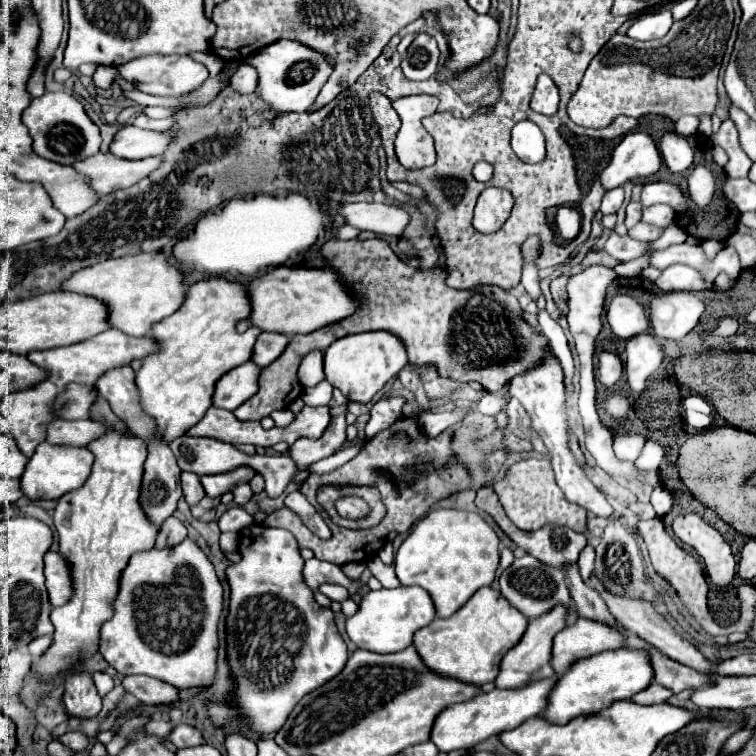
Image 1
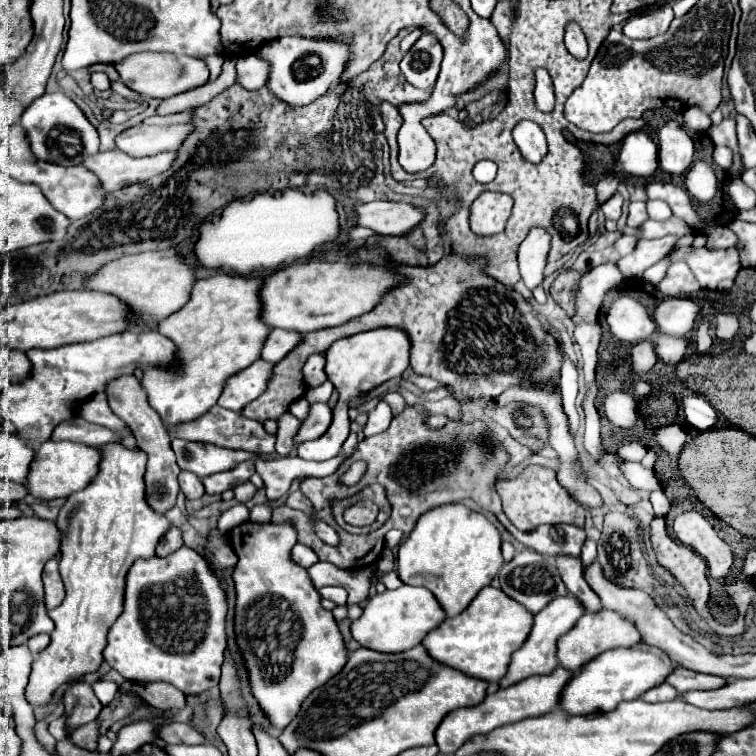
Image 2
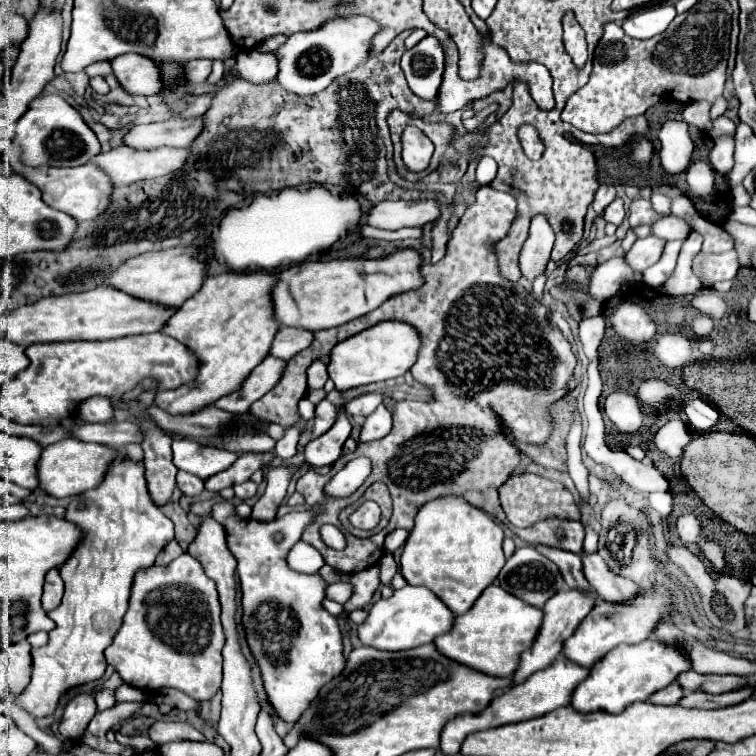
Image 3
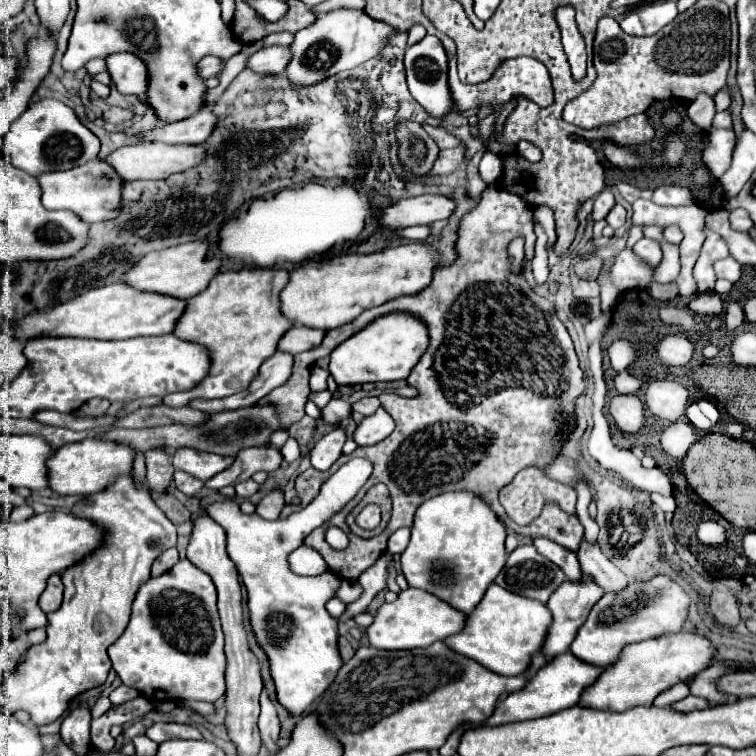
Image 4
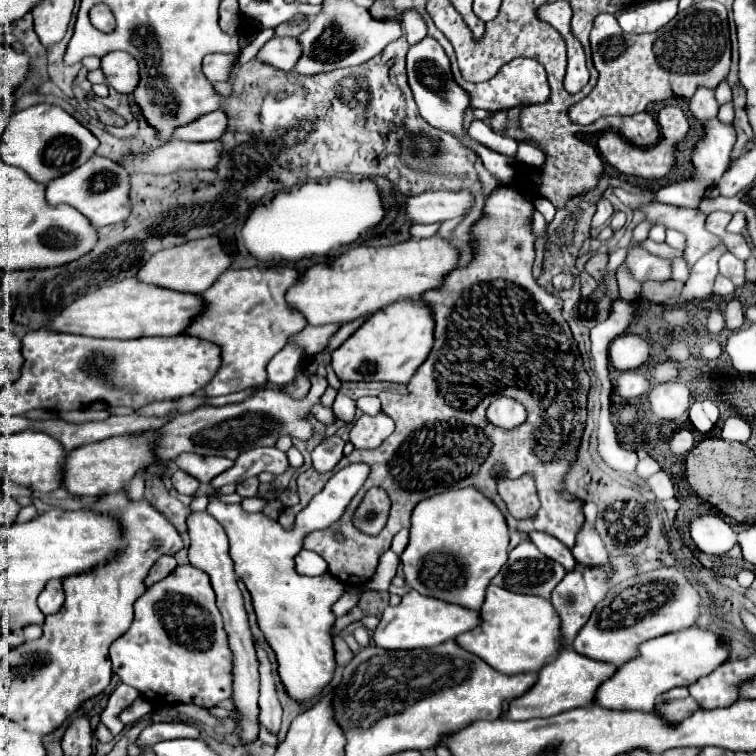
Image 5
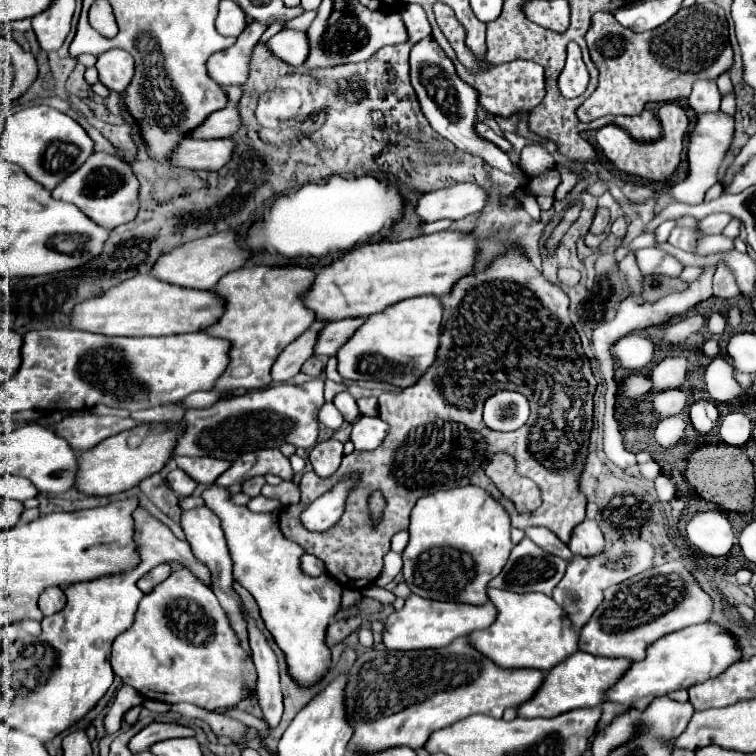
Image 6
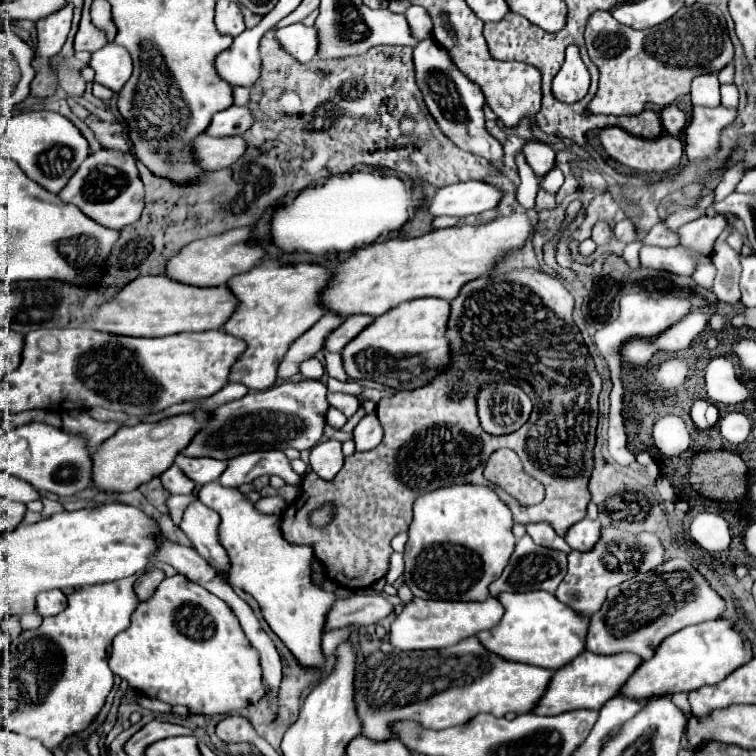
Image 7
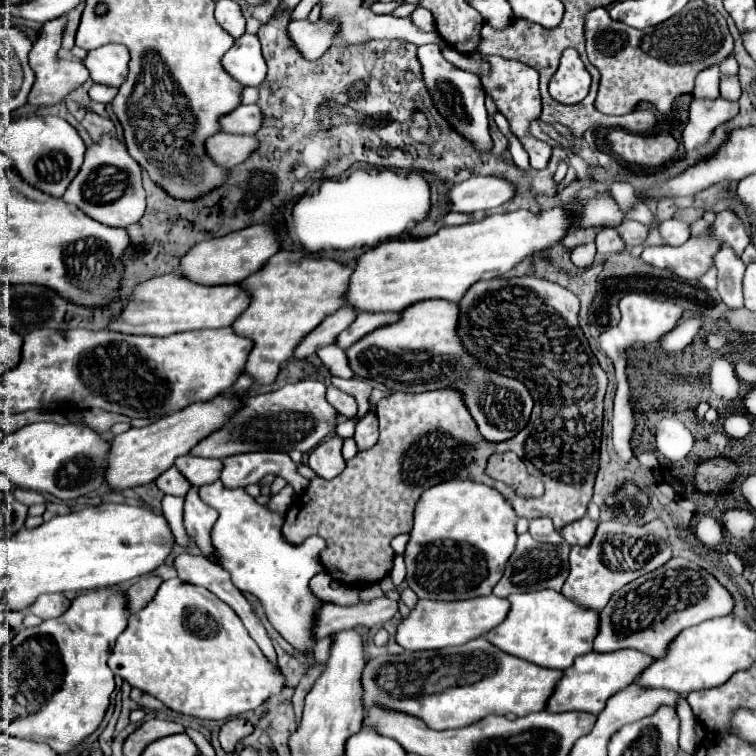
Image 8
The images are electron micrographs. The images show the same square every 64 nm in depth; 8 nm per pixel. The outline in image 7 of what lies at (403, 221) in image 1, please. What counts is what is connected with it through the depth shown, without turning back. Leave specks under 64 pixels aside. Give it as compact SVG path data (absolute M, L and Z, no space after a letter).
M470 180L470 182L460 182L452 186L440 188L432 202L426 206L432 218L438 216L456 216L464 218L470 214L480 214L484 210L492 210L498 200L502 198L502 192L486 182Z

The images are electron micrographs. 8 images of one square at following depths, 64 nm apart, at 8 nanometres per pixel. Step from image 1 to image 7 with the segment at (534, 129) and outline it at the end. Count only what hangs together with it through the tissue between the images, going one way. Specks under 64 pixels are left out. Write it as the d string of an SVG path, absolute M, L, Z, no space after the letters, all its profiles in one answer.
M528 142L528 146L524 146L524 156L526 161L538 176L544 176L554 168L554 150L546 144L538 144L538 142Z

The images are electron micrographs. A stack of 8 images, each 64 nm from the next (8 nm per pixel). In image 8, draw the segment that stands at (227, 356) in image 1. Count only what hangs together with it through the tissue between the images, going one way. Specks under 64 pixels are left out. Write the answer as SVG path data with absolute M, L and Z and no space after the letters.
M282 250L272 256L268 264L260 268L260 272L254 272L248 276L248 280L240 282L238 286L248 292L250 306L234 320L232 328L236 334L254 342L242 374L248 374L260 386L272 384L280 372L280 364L292 356L296 344L328 314L336 312L344 304L342 294L348 286L350 274L350 266L334 260L312 258L310 254L296 250Z

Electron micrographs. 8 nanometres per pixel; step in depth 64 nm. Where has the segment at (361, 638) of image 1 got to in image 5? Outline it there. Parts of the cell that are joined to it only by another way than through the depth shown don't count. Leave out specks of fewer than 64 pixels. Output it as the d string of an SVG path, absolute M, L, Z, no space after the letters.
M410 590L402 596L398 606L388 606L380 618L380 624L372 632L376 646L384 650L412 650L412 648L432 648L446 640L456 638L462 632L472 630L480 622L478 612L436 600L432 596L422 596L416 590Z

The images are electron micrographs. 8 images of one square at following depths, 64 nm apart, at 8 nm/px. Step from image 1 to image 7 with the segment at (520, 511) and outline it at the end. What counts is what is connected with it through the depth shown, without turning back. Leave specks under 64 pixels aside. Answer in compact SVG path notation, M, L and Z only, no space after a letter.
M512 450L494 452L484 468L484 476L516 498L522 506L534 506L544 499L544 487L520 470L520 458Z

